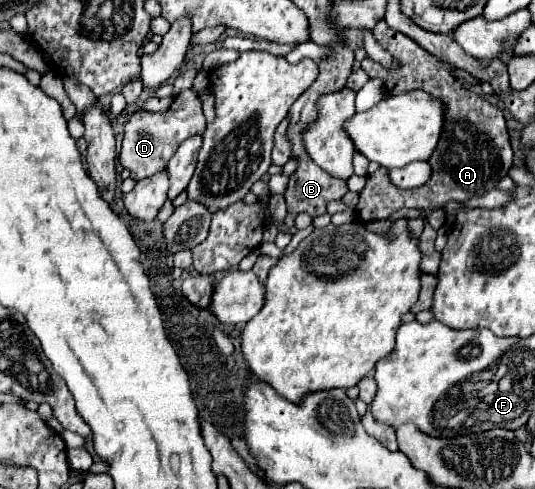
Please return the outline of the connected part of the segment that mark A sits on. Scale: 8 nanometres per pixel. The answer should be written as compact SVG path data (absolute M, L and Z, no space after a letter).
M380 19L374 25L372 35L396 59L398 69L384 69L380 63L372 61L370 57L362 59L362 69L370 77L382 79L390 95L408 93L412 89L424 89L434 97L442 99L446 105L446 123L444 123L444 137L440 137L440 143L430 157L430 165L432 165L430 181L418 189L398 189L390 181L388 169L378 167L378 171L368 175L366 187L360 193L360 201L356 205L356 213L360 215L360 219L362 221L386 219L402 207L434 211L434 209L440 209L448 199L468 201L472 197L478 197L494 189L498 181L508 175L512 167L512 149L508 141L504 113L490 101L482 99L478 93L466 89L454 77L456 67L452 63L436 59L420 45L416 45L410 37L390 29L384 19Z

